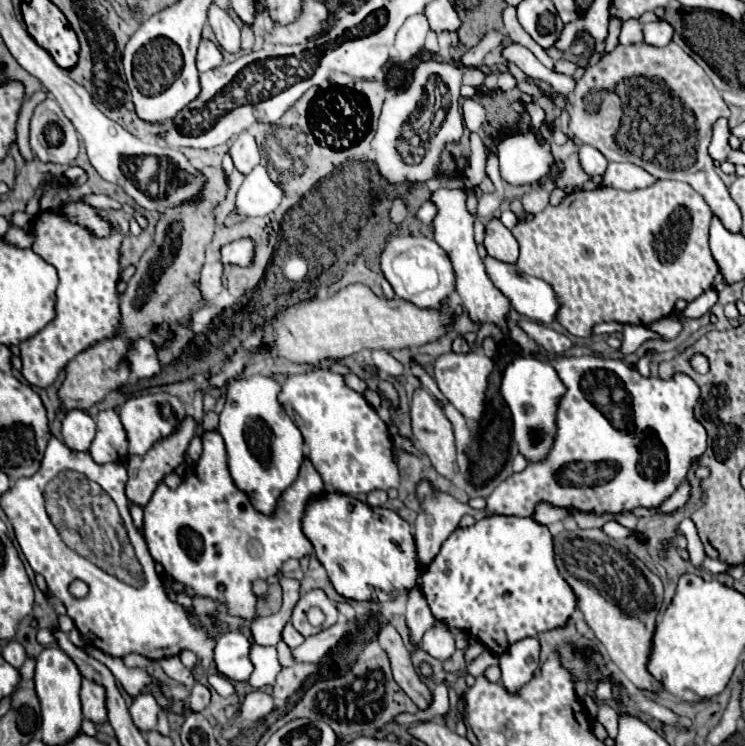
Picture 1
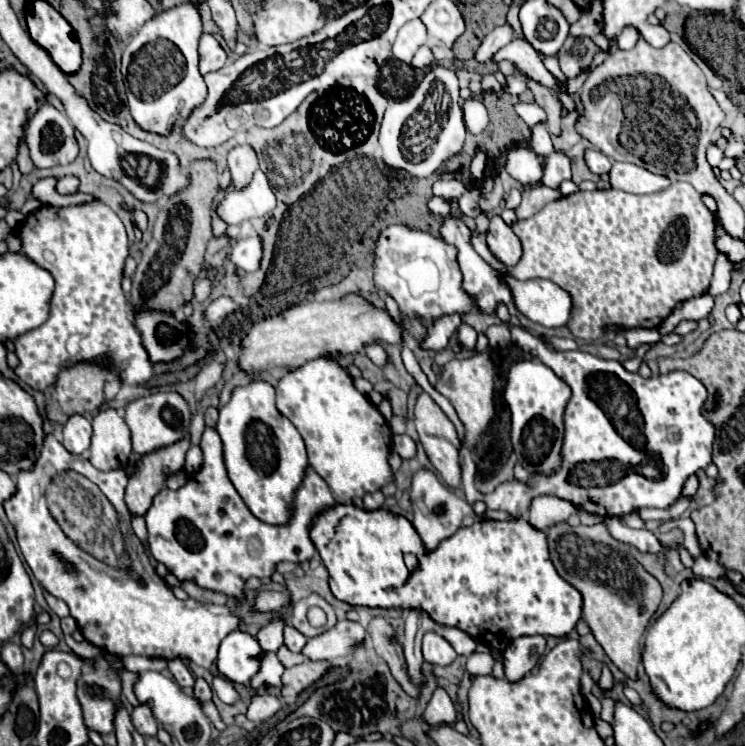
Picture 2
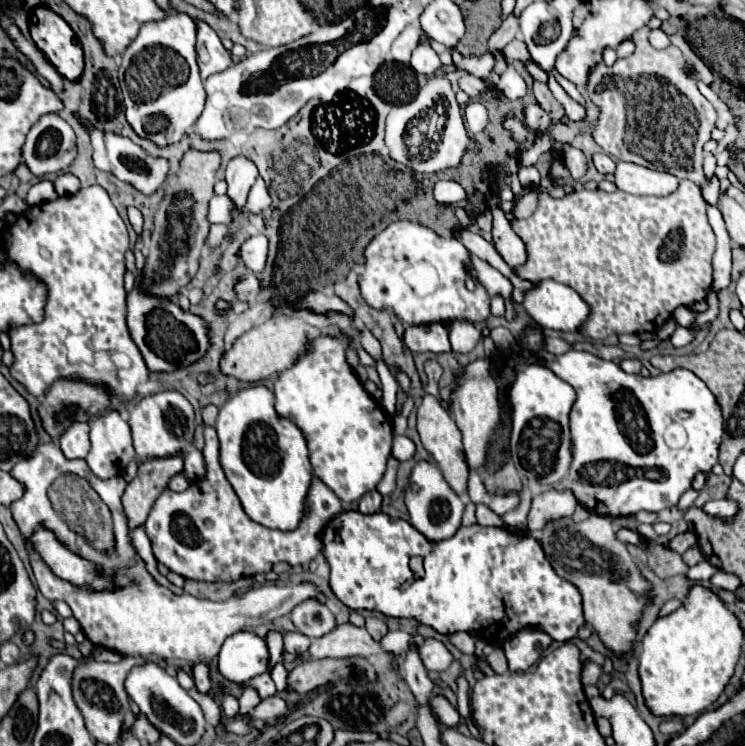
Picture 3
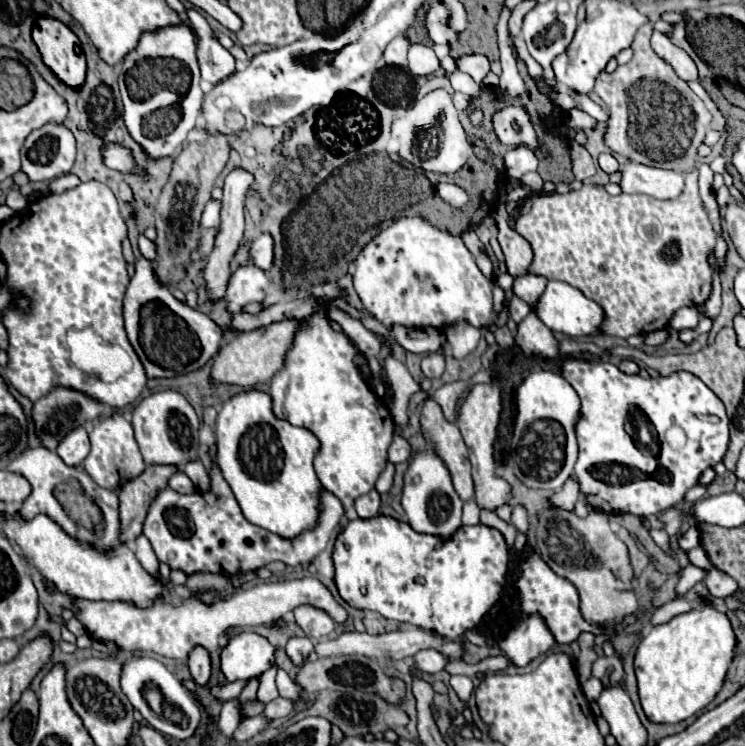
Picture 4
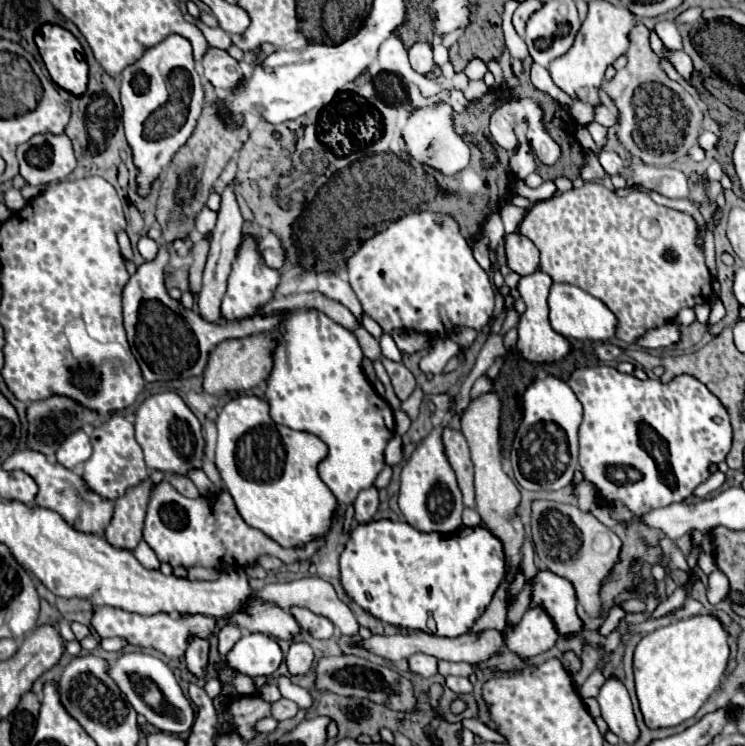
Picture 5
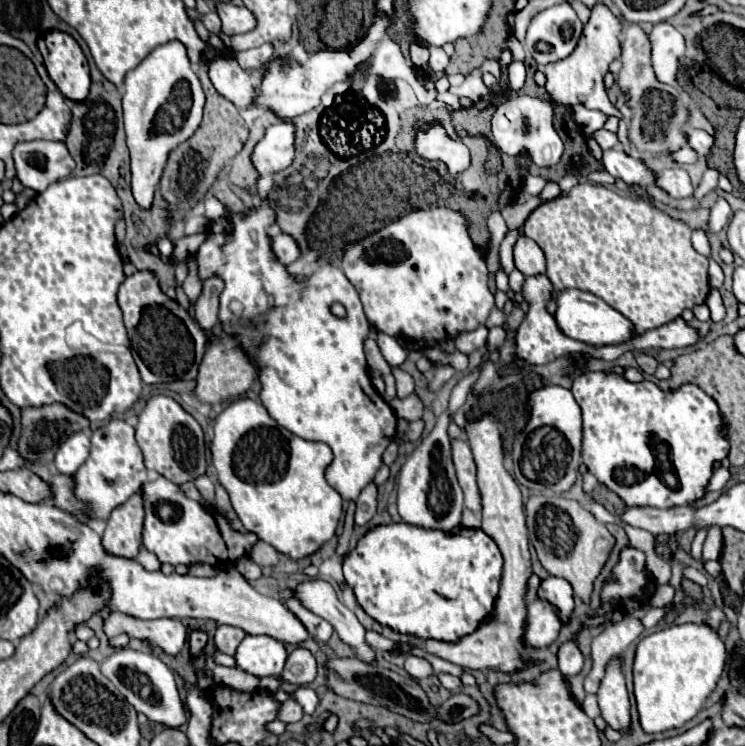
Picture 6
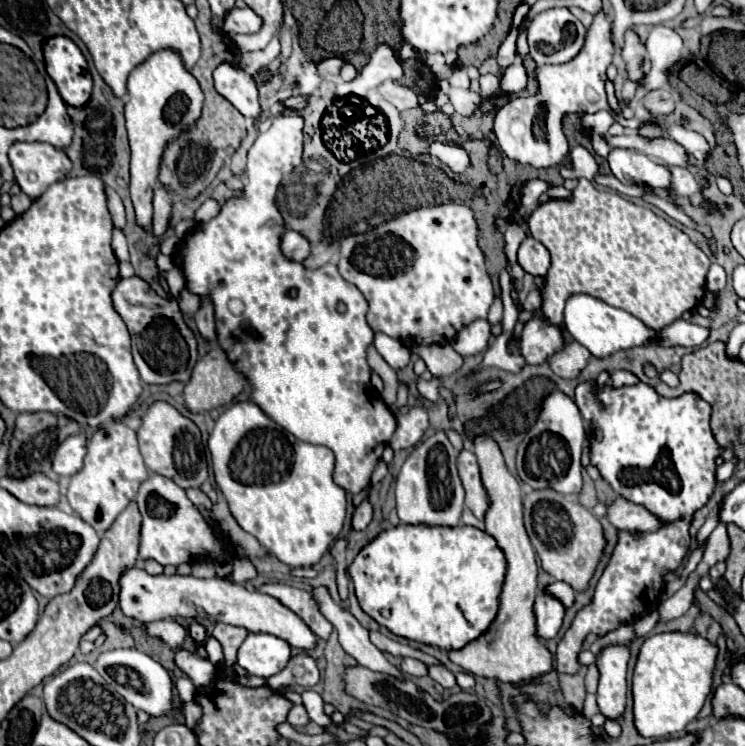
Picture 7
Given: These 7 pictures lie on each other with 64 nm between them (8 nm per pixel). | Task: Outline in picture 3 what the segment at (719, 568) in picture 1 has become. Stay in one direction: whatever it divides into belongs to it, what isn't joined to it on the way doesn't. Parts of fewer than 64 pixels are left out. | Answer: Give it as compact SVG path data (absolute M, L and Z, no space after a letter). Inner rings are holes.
M702 560L700 564L688 568L686 572L686 578L692 580L692 582L698 582L698 580L708 580L712 574L716 572L716 568L712 564L708 564L708 560Z

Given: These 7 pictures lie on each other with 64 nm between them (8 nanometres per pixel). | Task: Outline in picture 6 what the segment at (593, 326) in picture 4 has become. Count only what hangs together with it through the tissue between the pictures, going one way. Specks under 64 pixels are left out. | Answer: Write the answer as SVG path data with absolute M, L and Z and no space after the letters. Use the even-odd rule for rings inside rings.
M574 288L560 292L558 310L556 310L554 318L556 318L556 324L560 324L560 330L568 338L574 338L574 340L584 342L584 344L594 346L594 348L624 344L624 342L630 342L636 336L634 324L624 314L620 314L612 306L608 306L602 298L598 298L590 292L574 290Z

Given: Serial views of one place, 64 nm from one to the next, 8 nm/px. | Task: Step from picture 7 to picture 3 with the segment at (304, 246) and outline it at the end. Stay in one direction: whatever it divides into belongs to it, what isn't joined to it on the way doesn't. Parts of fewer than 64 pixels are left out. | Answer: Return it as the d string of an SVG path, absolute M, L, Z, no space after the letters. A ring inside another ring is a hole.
M252 236L240 248L240 258L252 272L262 272L268 260L268 238L266 236Z

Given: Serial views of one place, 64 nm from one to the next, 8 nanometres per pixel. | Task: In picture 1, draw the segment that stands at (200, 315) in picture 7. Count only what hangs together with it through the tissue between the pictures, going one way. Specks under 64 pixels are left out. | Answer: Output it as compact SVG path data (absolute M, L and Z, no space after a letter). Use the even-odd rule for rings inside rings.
M240 136L230 146L230 156L234 162L234 168L248 176L256 164L260 164L260 154L256 154L256 142L252 136Z

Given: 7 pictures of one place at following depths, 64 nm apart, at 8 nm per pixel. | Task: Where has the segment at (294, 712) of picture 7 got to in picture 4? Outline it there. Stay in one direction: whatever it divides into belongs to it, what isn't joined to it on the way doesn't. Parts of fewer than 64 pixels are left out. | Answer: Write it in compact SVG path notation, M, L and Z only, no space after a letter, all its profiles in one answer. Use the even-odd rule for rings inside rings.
M276 698L272 702L266 704L266 710L264 710L264 716L276 720L276 718L286 718L288 714L292 714L294 710L294 702L292 700L286 700L286 698Z

